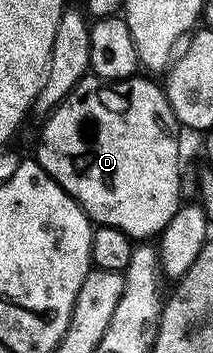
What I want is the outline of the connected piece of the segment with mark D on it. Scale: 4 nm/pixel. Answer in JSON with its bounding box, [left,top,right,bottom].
[36,76,182,240]

